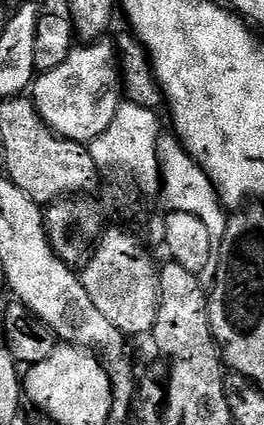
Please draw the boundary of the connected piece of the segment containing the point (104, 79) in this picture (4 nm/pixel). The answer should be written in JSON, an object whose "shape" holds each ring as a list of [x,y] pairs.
{"shape":[[[106,40],[79,45],[60,68],[35,77],[32,101],[38,115],[59,138],[89,144],[112,123],[120,103],[120,79],[113,45]]]}

